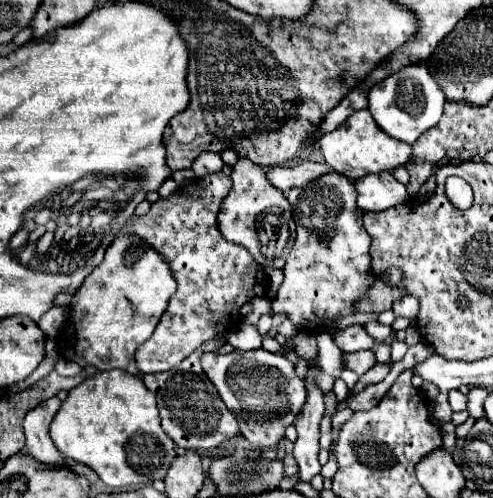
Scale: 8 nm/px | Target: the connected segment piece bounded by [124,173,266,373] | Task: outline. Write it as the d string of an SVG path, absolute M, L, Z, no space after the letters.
M208 175L194 183L194 195L178 189L174 195L152 203L148 215L134 215L124 225L124 231L146 239L166 257L178 283L178 291L170 299L156 331L140 349L136 349L140 373L174 369L204 341L224 337L238 323L240 307L266 293L264 269L256 265L254 257L242 245L224 241L218 229L218 211L230 189L232 181L228 175Z

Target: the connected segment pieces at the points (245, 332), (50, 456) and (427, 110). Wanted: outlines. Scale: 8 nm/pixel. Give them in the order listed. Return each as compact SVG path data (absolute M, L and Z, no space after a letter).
M238 325L234 331L230 331L226 335L226 341L238 351L248 351L248 349L262 347L260 333L254 325Z
M50 397L48 401L42 401L36 405L36 409L30 409L28 415L24 417L24 433L26 433L26 449L32 457L38 461L44 461L48 465L62 465L62 455L54 447L48 427L52 423L52 417L60 409L60 399Z
M422 63L406 65L404 69L378 81L368 91L368 99L368 109L374 121L380 125L380 129L390 137L410 145L432 125L436 125L436 121L440 121L442 107L446 103L444 91L440 89L440 85L436 85L436 79L428 73L428 67Z

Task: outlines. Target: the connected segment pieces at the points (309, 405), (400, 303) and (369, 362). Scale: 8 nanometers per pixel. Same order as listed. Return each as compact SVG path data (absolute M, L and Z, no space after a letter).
M314 363L308 365L308 371L304 375L308 401L300 411L300 417L294 421L294 427L298 431L298 441L294 443L294 459L298 461L298 467L300 467L298 471L300 481L310 481L314 475L320 473L318 439L320 439L320 421L324 417L324 395L316 385L316 377L312 369L314 369Z
M404 295L402 299L394 301L392 311L396 317L406 317L406 319L416 319L418 313L418 299L414 295Z
M356 351L342 355L342 369L350 369L356 375L364 375L374 365L376 365L376 357L372 351Z

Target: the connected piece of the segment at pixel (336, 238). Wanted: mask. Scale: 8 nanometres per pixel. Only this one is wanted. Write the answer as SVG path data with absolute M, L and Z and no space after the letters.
M328 173L318 177L316 181L308 183L306 187L294 187L286 193L292 211L294 211L294 221L298 225L298 237L294 243L294 249L290 251L286 265L282 269L284 281L278 289L278 295L272 303L274 313L286 313L300 329L310 329L314 331L316 327L320 329L322 325L308 325L308 323L318 323L324 315L340 315L346 317L354 313L354 299L362 297L368 287L372 285L374 277L368 273L370 269L370 235L366 233L360 217L360 209L356 209L356 189L352 181L346 177L340 177L340 173Z

